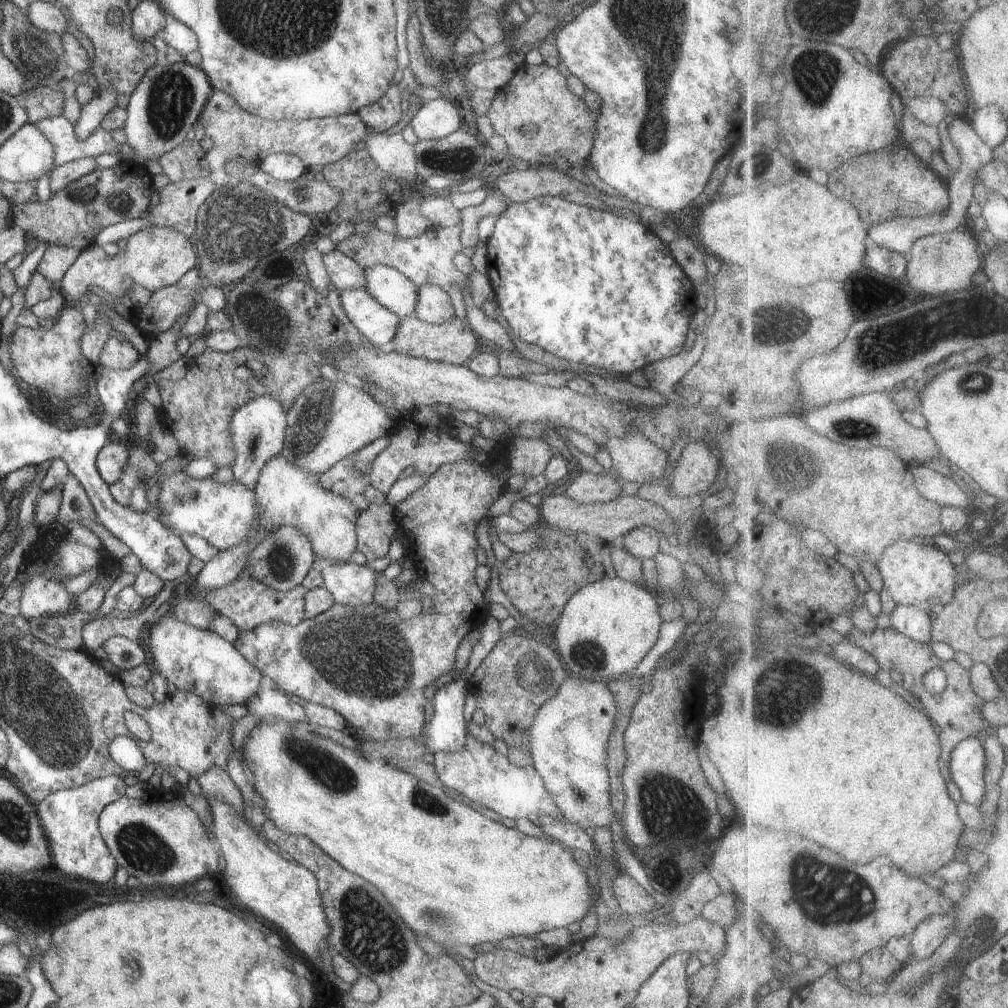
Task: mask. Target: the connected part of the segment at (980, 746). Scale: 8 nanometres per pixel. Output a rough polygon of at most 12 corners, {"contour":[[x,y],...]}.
{"contour":[[984,738],[963,740],[952,774],[964,800],[986,800],[988,753]]}

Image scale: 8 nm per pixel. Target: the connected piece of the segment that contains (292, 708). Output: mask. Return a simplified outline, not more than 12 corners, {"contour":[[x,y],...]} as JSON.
{"contour":[[276,688],[260,689],[244,706],[262,720],[306,719],[304,708]]}

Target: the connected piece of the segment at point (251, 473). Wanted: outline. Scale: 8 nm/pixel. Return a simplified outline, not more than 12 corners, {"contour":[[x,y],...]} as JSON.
{"contour":[[258,396],[232,414],[234,478],[254,490],[282,452],[284,406]]}

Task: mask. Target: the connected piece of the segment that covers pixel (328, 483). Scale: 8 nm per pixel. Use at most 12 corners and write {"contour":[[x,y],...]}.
{"contour":[[353,455],[319,476],[320,486],[350,500],[356,512],[370,502],[373,464],[362,476]]}

